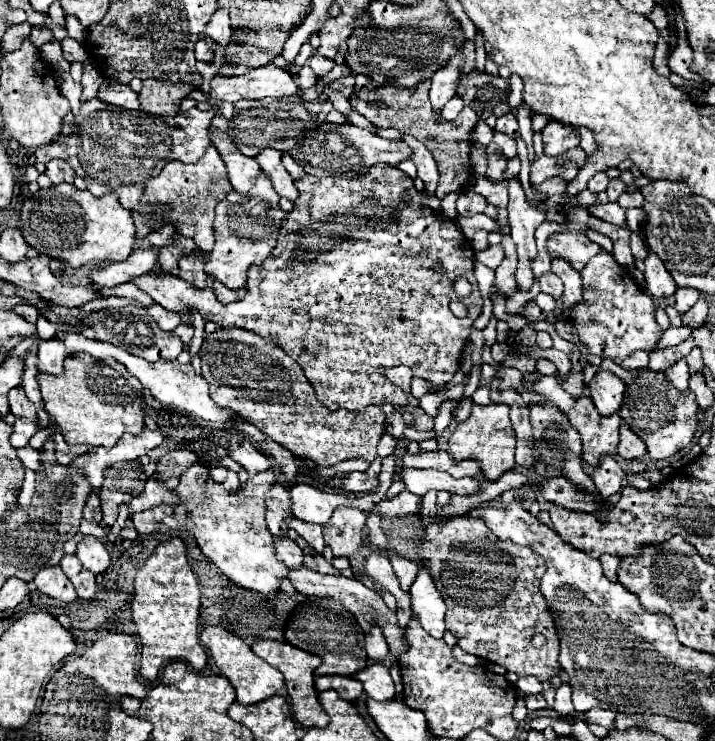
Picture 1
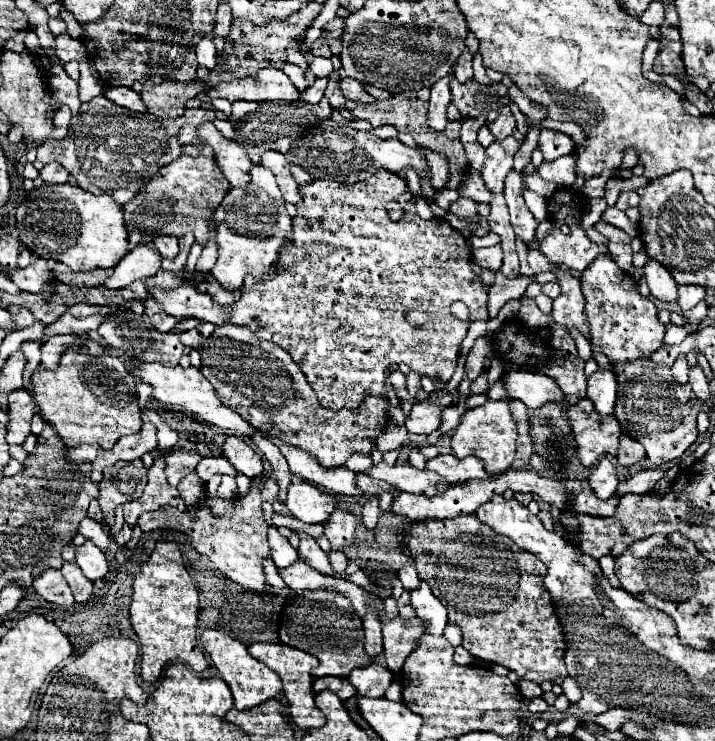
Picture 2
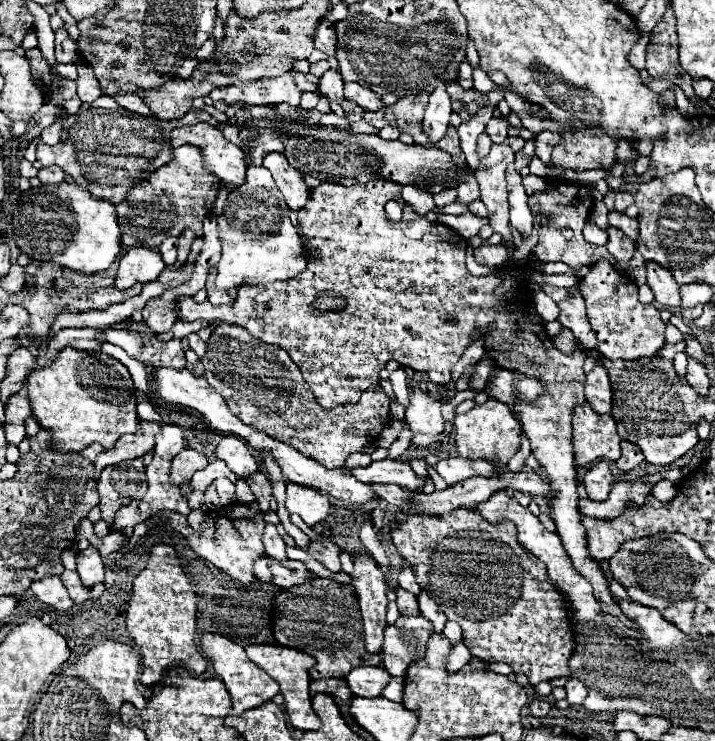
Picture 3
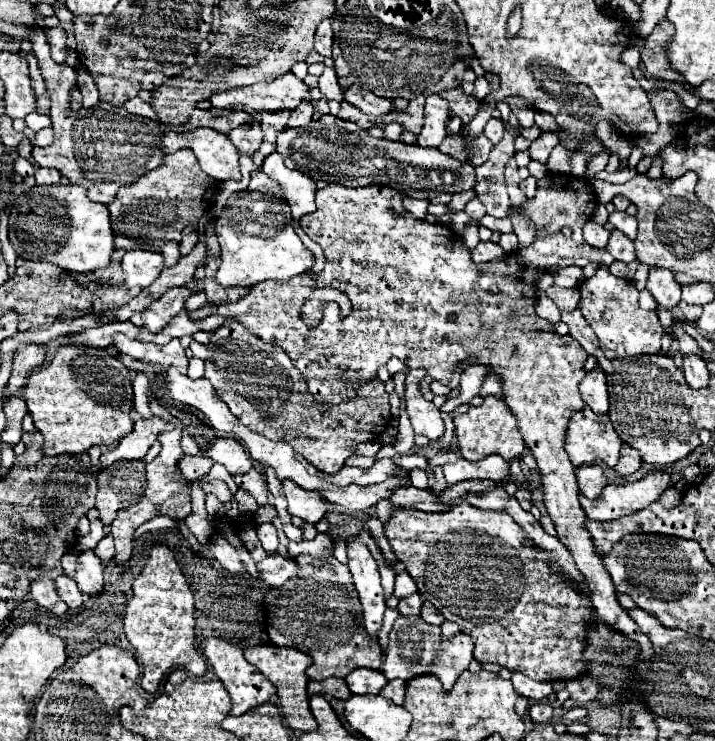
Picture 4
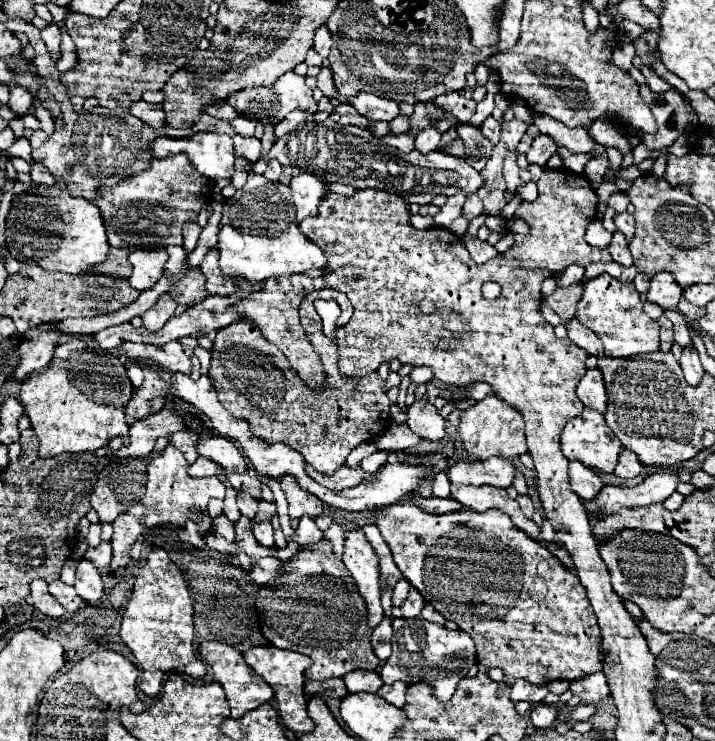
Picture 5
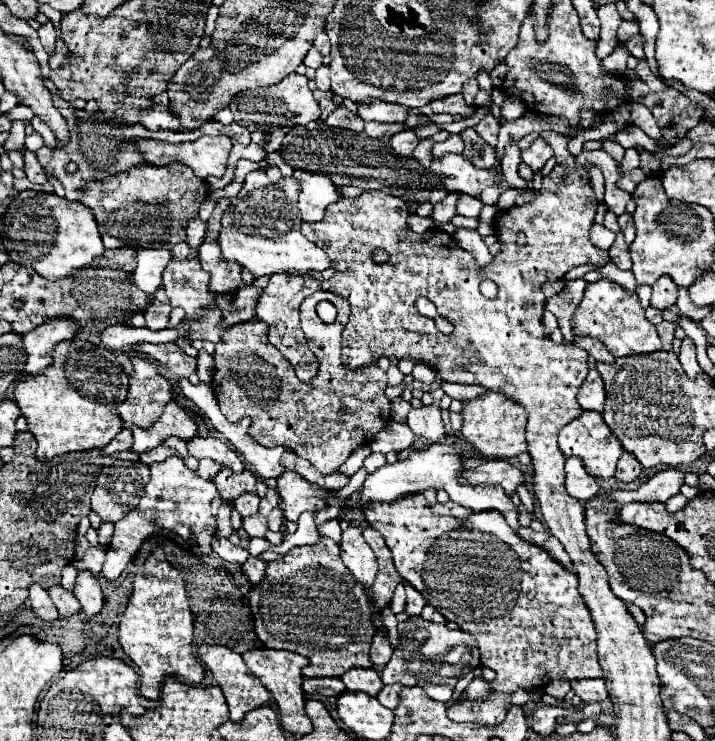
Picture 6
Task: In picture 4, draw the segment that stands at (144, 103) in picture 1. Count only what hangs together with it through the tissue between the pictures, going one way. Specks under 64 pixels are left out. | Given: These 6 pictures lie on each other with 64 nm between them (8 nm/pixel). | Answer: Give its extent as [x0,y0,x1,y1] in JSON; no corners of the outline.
[152,80,214,126]

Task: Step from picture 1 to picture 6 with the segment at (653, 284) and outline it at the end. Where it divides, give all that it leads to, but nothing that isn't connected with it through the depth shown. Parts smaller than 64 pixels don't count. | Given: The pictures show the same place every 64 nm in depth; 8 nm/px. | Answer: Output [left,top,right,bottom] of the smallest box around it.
[652,276,678,310]

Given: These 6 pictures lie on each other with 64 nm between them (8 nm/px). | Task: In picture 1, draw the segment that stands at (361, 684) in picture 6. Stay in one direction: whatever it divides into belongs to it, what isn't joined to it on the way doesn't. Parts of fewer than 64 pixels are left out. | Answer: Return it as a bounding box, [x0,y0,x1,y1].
[354,664,394,702]

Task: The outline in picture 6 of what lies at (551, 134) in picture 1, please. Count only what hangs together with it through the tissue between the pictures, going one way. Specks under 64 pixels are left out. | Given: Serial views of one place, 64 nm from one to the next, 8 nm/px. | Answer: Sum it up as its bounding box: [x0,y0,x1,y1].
[522,138,554,172]

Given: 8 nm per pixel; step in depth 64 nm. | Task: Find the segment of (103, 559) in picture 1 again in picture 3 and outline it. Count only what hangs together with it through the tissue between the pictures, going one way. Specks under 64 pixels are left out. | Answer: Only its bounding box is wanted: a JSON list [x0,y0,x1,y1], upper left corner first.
[78,546,104,588]

